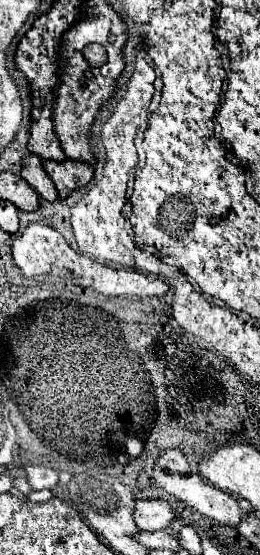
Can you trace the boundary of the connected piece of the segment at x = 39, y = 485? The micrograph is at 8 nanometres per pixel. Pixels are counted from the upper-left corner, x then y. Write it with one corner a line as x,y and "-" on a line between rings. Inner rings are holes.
30,465
26,467
28,473
28,481
30,485
38,491
38,489
54,489
58,485
58,469
50,469
44,465

